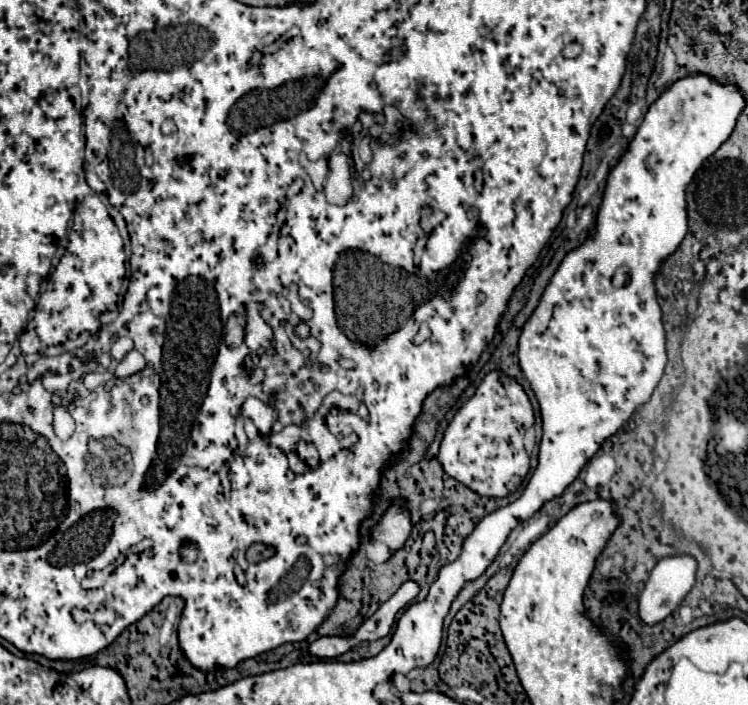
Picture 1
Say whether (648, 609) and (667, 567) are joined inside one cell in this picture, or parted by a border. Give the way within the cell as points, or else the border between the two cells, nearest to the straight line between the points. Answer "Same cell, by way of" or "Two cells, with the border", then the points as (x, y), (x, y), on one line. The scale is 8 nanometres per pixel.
Same cell, by way of (667, 590)

